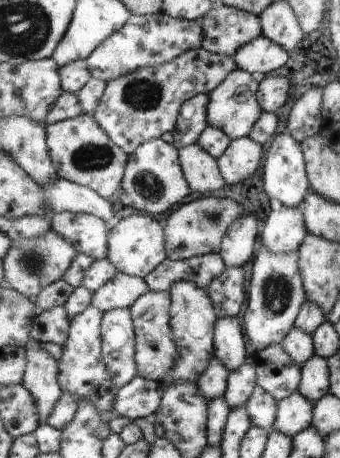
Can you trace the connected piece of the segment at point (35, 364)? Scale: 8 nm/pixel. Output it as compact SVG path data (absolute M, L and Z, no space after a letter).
M28 341L24 347L27 363L22 384L33 394L38 405L39 425L53 413L62 396L58 384L58 361L43 350L40 341Z

